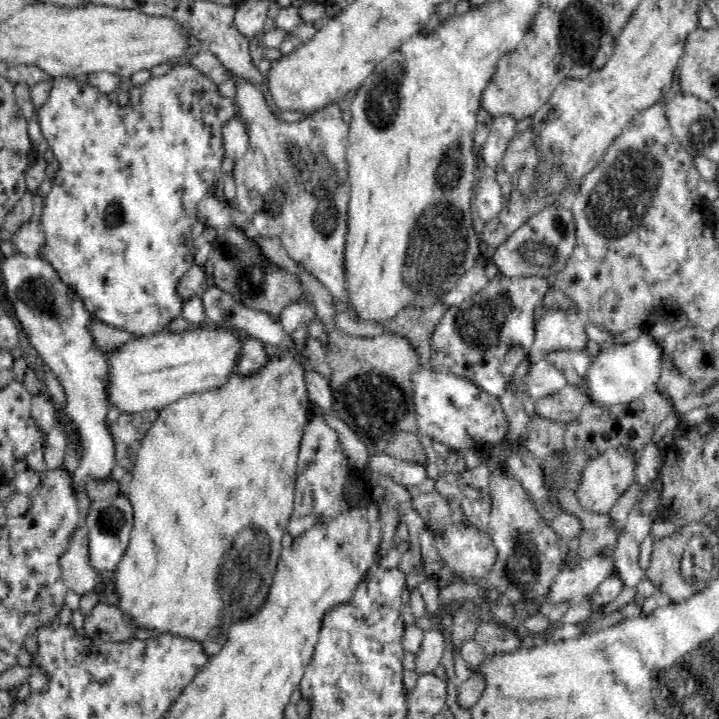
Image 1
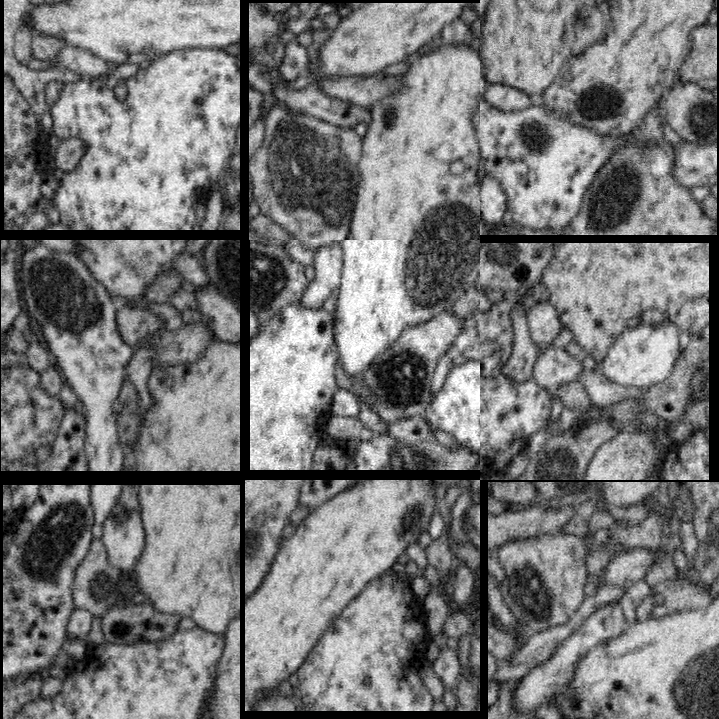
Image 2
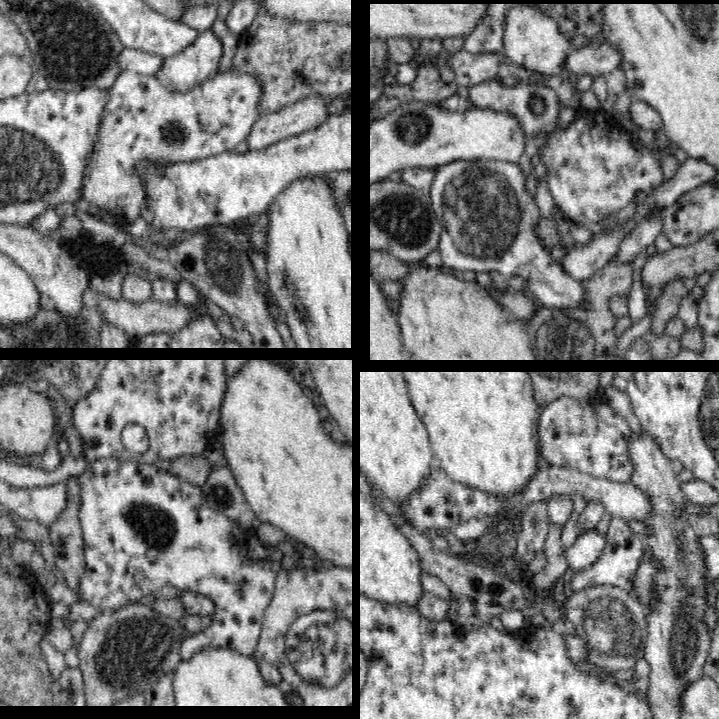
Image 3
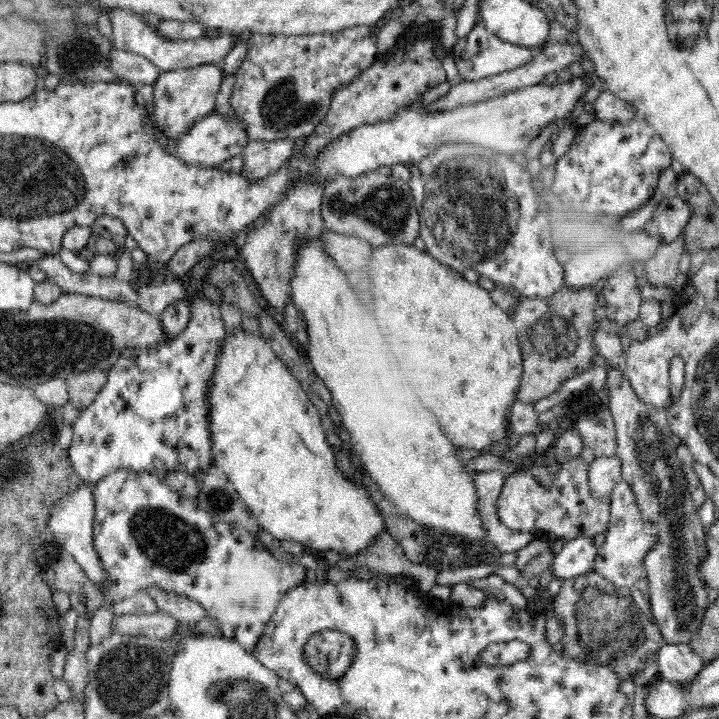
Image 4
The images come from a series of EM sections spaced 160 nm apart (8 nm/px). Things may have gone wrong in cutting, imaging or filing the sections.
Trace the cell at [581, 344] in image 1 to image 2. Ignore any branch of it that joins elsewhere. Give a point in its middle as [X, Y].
[543, 322]

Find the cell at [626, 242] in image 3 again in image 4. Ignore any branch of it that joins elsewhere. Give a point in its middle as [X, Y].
[582, 271]

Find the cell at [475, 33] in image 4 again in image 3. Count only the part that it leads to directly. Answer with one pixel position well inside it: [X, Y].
[470, 70]

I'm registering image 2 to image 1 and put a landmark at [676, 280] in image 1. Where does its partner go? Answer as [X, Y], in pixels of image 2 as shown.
[665, 282]

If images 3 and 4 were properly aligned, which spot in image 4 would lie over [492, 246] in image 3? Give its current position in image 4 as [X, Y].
[482, 242]

